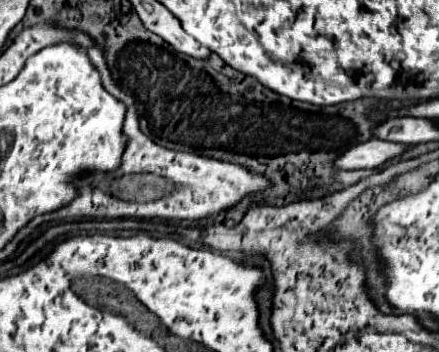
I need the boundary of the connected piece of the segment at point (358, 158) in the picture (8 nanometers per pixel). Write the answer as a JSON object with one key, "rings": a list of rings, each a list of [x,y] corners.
{"rings":[[[370,138],[358,146],[352,146],[346,150],[346,154],[338,156],[338,162],[334,166],[338,170],[358,170],[358,168],[378,168],[382,162],[402,154],[408,146],[406,144],[394,144],[378,138]]]}

